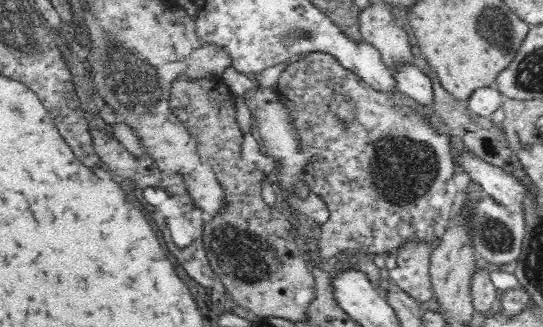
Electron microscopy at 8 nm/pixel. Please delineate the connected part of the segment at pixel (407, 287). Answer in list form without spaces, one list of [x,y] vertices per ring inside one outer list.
[[[410,235],[394,251],[397,265],[389,269],[392,282],[420,302],[430,301],[436,295],[429,274],[429,255],[434,240]]]

